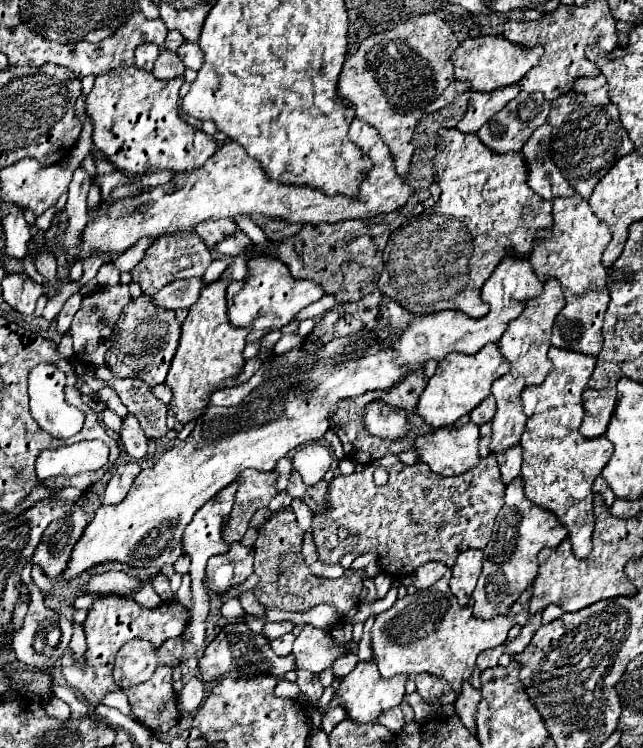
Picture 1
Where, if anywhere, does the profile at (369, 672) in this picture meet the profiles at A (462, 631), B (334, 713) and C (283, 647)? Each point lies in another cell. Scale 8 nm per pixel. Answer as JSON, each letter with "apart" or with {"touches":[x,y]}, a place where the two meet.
{"A":{"touches":[386,677]},"B":{"touches":[344,709]},"C":"apart"}

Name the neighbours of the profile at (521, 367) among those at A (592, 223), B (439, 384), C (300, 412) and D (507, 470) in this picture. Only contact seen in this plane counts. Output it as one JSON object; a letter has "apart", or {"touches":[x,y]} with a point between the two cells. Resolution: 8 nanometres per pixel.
{"A":{"touches":[563,306]},"B":{"touches":[504,373]},"C":{"touches":[520,313]},"D":{"touches":[507,449]}}

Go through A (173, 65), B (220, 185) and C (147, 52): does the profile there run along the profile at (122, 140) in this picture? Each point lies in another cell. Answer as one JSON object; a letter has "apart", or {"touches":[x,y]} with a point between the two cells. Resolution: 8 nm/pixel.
{"A":{"touches":[165,79]},"B":{"touches":[201,166]},"C":{"touches":[142,69]}}

